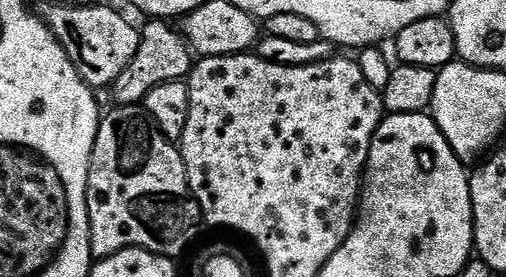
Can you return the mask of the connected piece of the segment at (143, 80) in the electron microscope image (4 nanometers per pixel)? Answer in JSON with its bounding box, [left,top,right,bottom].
[110,18,194,105]

